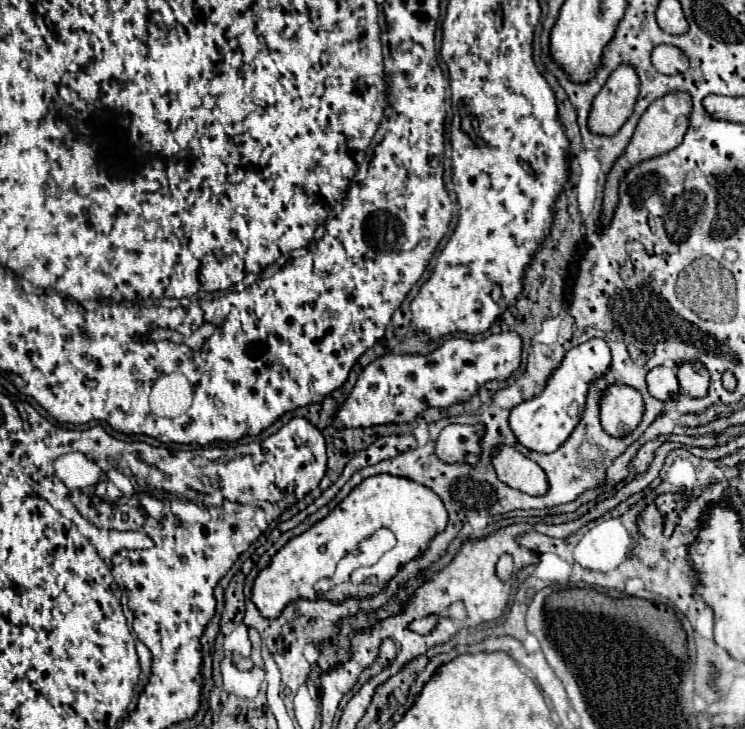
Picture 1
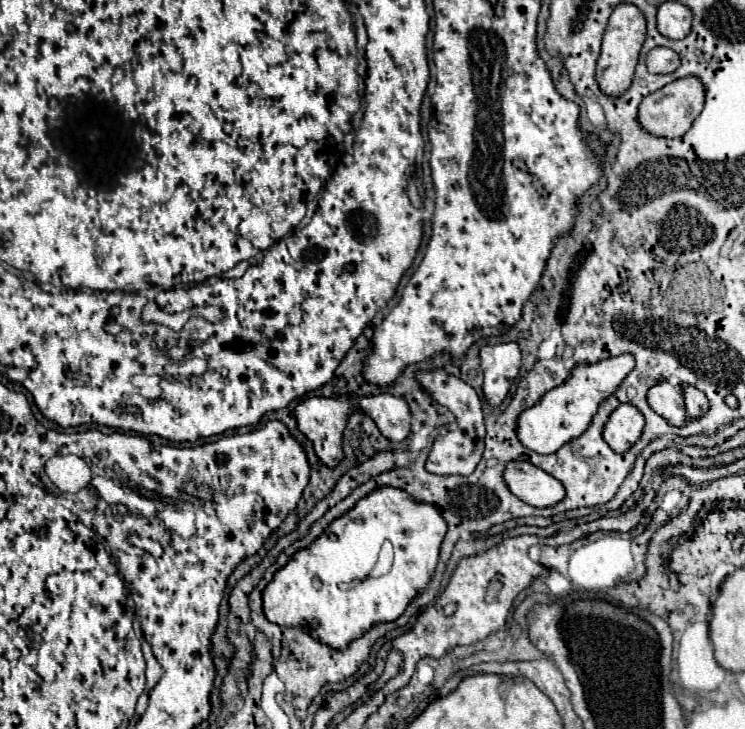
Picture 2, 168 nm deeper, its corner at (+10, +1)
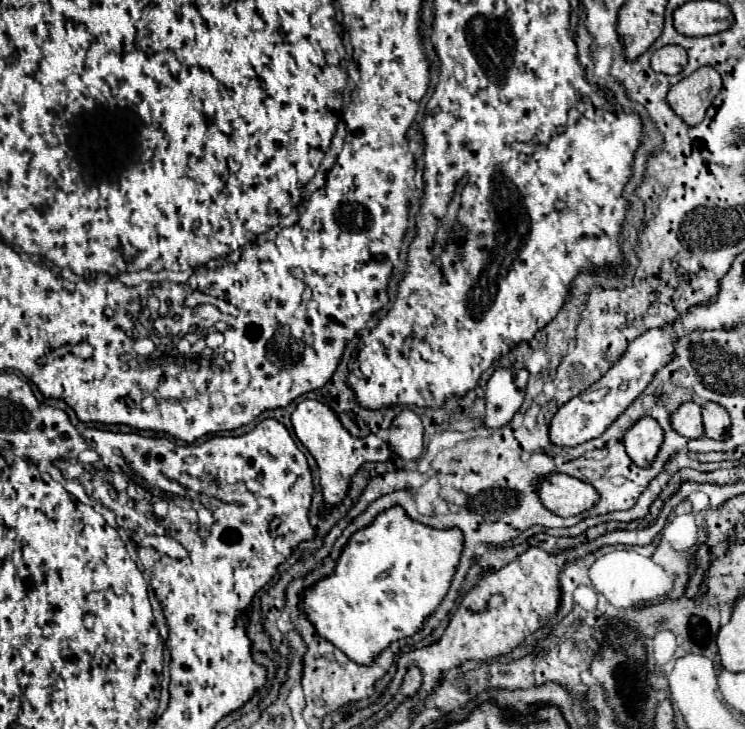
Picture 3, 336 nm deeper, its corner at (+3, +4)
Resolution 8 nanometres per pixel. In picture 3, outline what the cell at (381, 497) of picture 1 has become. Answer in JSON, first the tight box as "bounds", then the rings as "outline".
{"bounds":[301,507,463,665],"outline":[[[391,507],[375,517],[375,523],[357,531],[343,549],[333,575],[315,583],[305,591],[301,609],[307,613],[317,633],[339,647],[351,661],[359,665],[373,665],[373,661],[393,641],[415,635],[425,619],[445,599],[451,579],[459,567],[463,551],[463,533],[459,529],[431,529],[403,515],[401,507]]]}

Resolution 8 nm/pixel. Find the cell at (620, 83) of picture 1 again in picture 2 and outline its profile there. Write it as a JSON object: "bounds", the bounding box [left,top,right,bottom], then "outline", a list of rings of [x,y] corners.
{"bounds":[596,4,646,98],"outline":[[[620,4],[608,20],[608,28],[602,42],[602,54],[596,66],[596,82],[606,96],[618,98],[630,88],[634,78],[634,68],[638,62],[638,52],[640,46],[644,44],[644,38],[646,38],[646,22],[640,10],[632,4]]]}

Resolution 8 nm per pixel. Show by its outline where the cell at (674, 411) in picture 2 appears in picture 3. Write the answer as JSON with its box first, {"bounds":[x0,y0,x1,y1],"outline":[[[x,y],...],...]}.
{"bounds":[671,403,705,439],"outline":[[[683,403],[679,411],[675,411],[675,415],[671,417],[671,425],[679,435],[687,439],[699,439],[705,435],[701,407],[697,403]]]}

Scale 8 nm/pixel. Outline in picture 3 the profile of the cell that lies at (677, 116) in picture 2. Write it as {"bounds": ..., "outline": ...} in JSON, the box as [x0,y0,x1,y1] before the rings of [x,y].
{"bounds":[667,67,721,125],"outline":[[[699,67],[695,73],[671,87],[667,101],[687,125],[699,125],[719,89],[721,75],[713,67]]]}

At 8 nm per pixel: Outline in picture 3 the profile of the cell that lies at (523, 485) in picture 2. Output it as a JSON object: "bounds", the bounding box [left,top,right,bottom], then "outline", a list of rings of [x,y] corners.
{"bounds":[539,473,599,517],"outline":[[[561,473],[539,481],[539,497],[541,503],[559,517],[579,515],[599,501],[599,493],[593,485]]]}

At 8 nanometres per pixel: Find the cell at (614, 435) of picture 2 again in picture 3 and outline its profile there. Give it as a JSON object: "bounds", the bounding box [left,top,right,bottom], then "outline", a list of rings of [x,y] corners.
{"bounds":[625,417,663,467],"outline":[[[651,417],[635,423],[635,427],[631,427],[631,431],[627,431],[625,435],[627,455],[633,459],[637,467],[649,467],[655,455],[659,453],[661,445],[663,445],[663,429]]]}

